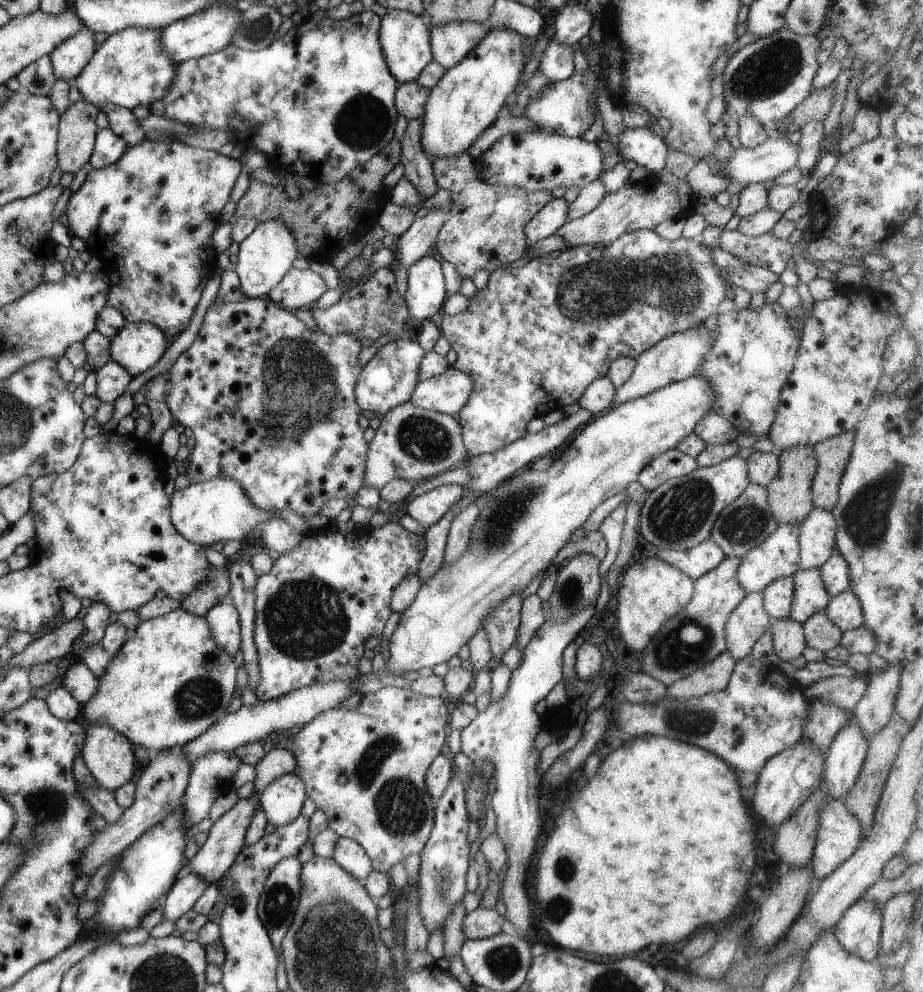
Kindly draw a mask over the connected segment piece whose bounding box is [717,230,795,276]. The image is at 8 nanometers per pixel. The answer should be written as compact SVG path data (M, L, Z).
M725 230L718 238L717 246L744 262L768 269L779 276L787 269L786 263L793 256L795 247L787 240L776 239L771 232L750 237L737 230Z

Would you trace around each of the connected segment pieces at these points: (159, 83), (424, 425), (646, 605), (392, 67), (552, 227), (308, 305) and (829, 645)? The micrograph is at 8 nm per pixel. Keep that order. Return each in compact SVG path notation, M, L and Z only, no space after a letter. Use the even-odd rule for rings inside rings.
M127 27L110 35L97 47L91 60L76 78L81 99L101 111L108 105L132 111L137 106L149 107L162 99L176 77L177 65L162 49L159 30Z
M409 401L396 406L383 417L376 436L369 443L363 485L372 485L380 490L397 477L415 485L461 466L468 457L462 428L455 416L423 410Z
M646 558L640 562L632 562L624 568L622 583L615 592L616 628L620 631L627 651L640 653L650 640L658 633L666 620L674 617L690 602L694 595L694 584L686 574L677 567L667 564L661 559Z
M388 9L380 20L378 39L389 74L400 83L416 81L422 70L433 61L427 19L397 9Z
M553 198L544 206L525 227L525 234L530 244L545 240L554 235L568 219L569 203L565 198Z
M292 268L276 287L270 290L267 298L278 304L282 311L296 312L298 309L311 309L328 290L320 274L310 269Z
M824 611L810 616L804 622L803 632L807 647L820 650L822 653L837 647L843 636L843 632L830 621Z

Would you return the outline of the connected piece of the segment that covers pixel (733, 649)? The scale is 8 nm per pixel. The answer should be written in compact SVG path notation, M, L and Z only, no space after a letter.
M761 592L746 595L734 612L730 614L725 625L726 649L730 656L734 658L734 661L751 655L754 644L771 624L772 619L763 608L763 595Z

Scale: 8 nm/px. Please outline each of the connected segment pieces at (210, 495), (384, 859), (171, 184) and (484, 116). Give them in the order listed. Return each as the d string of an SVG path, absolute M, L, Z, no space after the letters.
M215 477L208 481L192 483L184 490L175 491L171 498L171 520L175 530L178 530L183 538L204 548L215 542L243 542L256 526L271 516L270 511L255 506L243 487L229 477Z
M392 686L382 688L375 694L362 695L362 702L358 704L358 708L331 709L324 711L313 722L300 730L298 734L289 734L288 738L281 742L278 747L290 750L297 759L298 777L304 782L307 798L311 798L316 803L317 809L321 810L328 819L328 827L340 838L347 837L358 842L368 854L373 863L373 869L388 874L389 871L400 862L403 862L411 855L420 854L424 849L428 838L431 836L433 825L435 822L435 811L437 810L437 800L435 800L427 790L425 782L428 768L434 761L434 758L441 754L442 746L446 744L446 724L448 724L447 699L442 697L426 697L411 689L400 689Z
M146 139L138 145L128 147L122 158L120 158L118 162L114 162L111 166L106 166L99 170L93 169L88 174L81 188L77 192L72 192L66 211L69 217L68 230L70 230L70 236L79 237L85 241L87 251L91 255L101 259L103 263L102 270L106 274L110 274L112 270L119 272L120 283L118 285L112 285L107 295L106 304L118 309L126 322L145 321L158 326L158 329L162 330L162 333L171 341L187 329L196 311L196 306L200 301L205 285L209 282L211 274L214 273L217 268L216 256L220 250L216 250L212 247L211 237L221 220L220 212L225 204L229 202L231 191L242 171L244 171L244 163L242 160L228 158L218 151L193 148L192 146L184 145L178 141L150 142L150 140Z
M490 29L474 50L459 64L445 70L440 81L429 90L425 103L425 113L421 120L421 146L429 160L436 161L450 156L462 155L470 149L474 141L503 113L506 100L513 94L521 80L526 56L523 53L522 40L524 37L507 29Z

